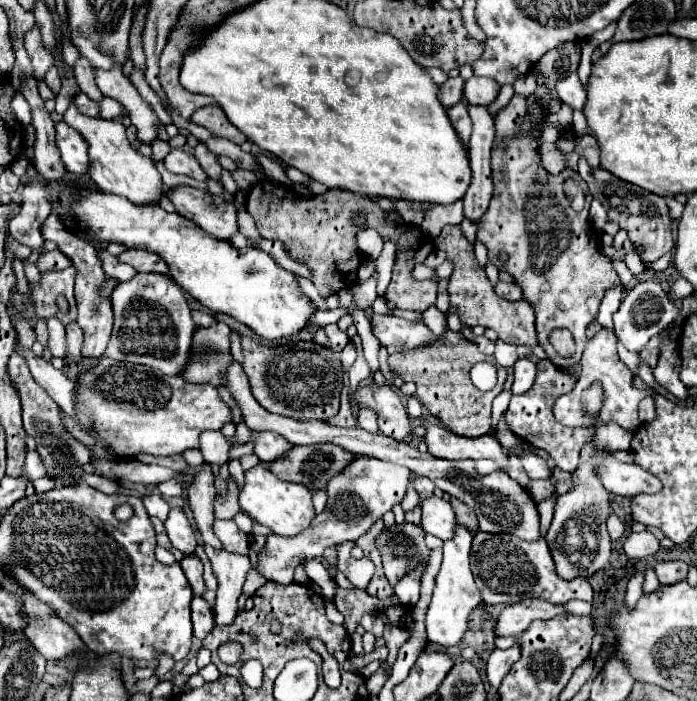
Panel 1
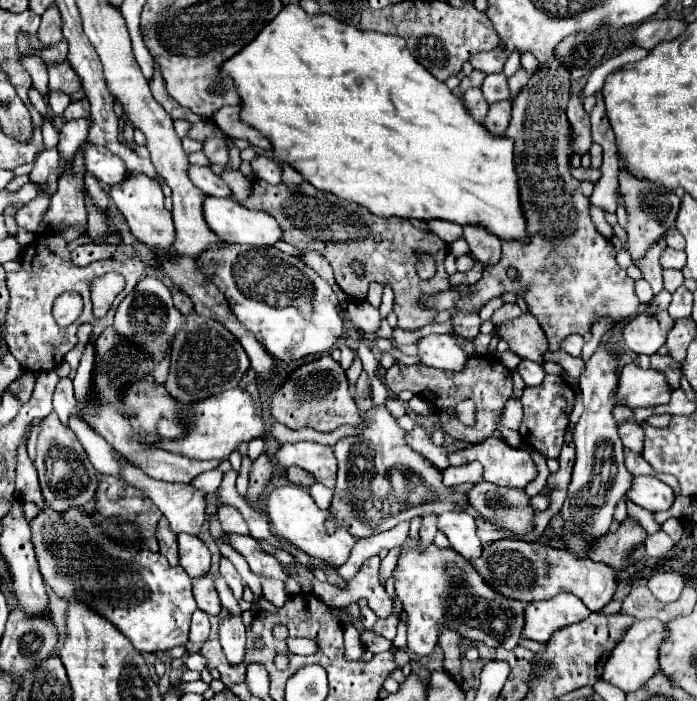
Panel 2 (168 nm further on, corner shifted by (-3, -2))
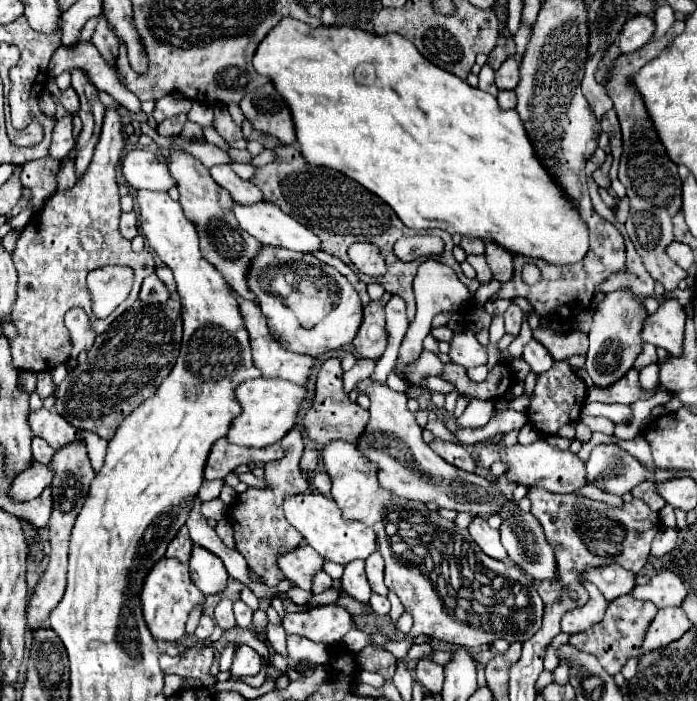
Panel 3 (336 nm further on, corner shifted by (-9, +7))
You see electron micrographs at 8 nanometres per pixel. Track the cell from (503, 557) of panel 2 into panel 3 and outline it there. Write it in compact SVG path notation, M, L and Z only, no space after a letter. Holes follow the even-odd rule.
M617 563L591 567L583 573L583 579L597 585L597 589L603 593L603 597L607 601L613 601L621 595L631 593L631 589L635 585L635 575Z

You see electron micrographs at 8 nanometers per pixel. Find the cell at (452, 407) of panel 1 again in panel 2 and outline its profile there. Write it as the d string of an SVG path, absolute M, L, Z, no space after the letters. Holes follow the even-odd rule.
M471 356L467 362L467 368L463 372L443 372L443 370L435 370L429 366L401 366L401 364L393 364L387 374L385 374L385 386L393 392L399 394L403 390L411 390L413 394L425 396L431 400L431 404L439 410L439 420L441 420L441 428L445 430L445 434L457 438L457 440L465 440L469 444L479 444L485 438L493 436L495 432L495 418L503 412L505 400L511 396L513 386L511 386L511 374L509 370L497 360L497 358L475 358ZM461 400L473 400L477 404L477 424L473 428L463 426L455 416L449 418L447 410L455 410L455 406Z

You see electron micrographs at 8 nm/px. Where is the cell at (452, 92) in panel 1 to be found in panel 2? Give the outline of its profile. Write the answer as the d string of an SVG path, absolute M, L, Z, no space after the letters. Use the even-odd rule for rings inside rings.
M473 70L471 76L463 78L463 80L461 80L461 86L459 86L457 90L453 90L453 92L455 92L457 96L461 96L461 88L467 90L469 86L481 86L481 84L483 84L483 78L485 78L485 74L481 74L481 70Z

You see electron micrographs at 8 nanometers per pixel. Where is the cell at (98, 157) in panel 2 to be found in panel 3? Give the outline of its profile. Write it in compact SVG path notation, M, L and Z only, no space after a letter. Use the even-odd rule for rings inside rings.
M129 149L121 159L121 173L125 181L135 189L151 189L151 191L169 191L175 181L169 175L167 163L157 163L153 149Z

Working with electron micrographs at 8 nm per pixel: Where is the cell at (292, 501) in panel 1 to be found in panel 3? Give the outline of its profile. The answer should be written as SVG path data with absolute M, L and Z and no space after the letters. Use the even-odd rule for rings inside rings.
M299 493L285 497L283 503L285 519L303 535L307 545L311 545L321 557L347 565L353 559L367 559L375 549L375 531L363 525L361 521L349 521L343 517L337 503L321 493Z

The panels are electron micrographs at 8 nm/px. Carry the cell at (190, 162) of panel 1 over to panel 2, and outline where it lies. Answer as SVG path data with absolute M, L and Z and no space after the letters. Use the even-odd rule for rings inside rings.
M191 166L189 168L189 178L191 182L201 188L205 194L215 196L215 198L231 198L229 186L221 180L221 176L213 174L213 170L207 166Z

